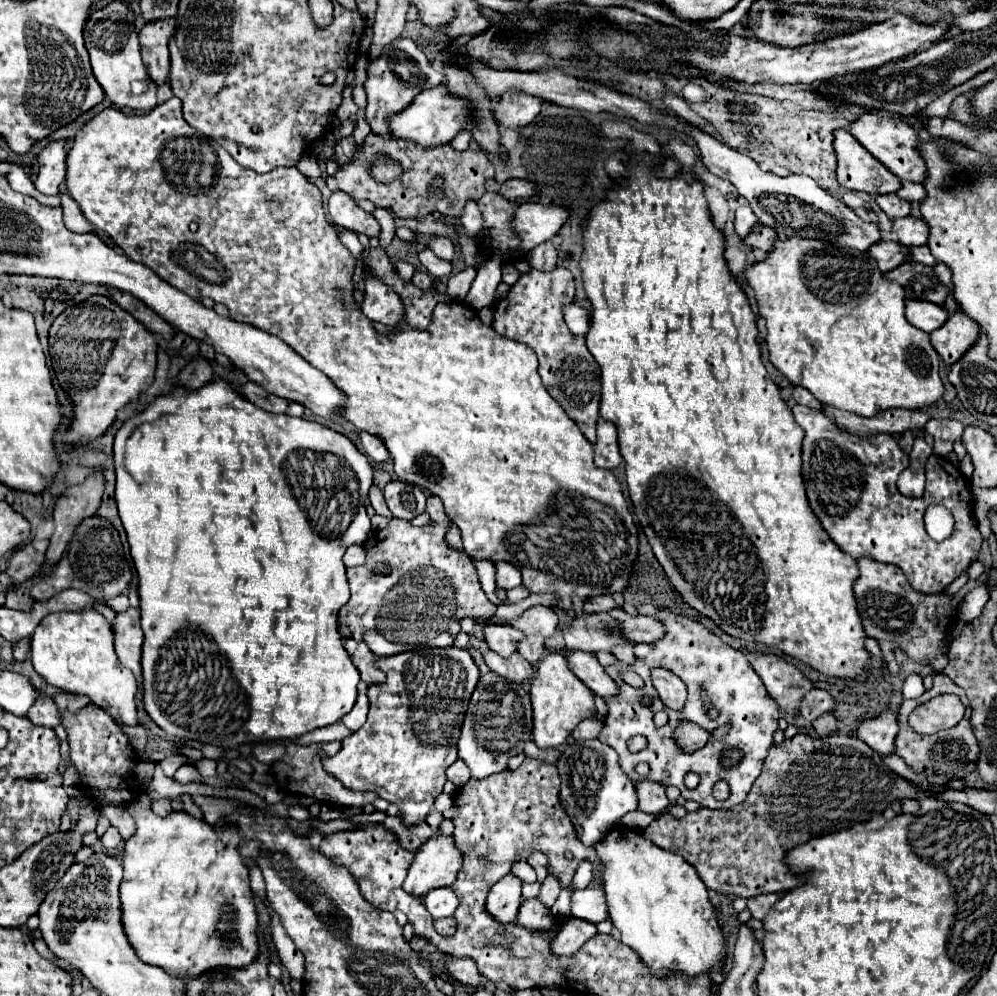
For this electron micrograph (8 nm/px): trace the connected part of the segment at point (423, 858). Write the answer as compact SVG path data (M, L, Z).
M435 836L427 840L415 854L403 890L411 896L423 898L429 890L451 886L463 856L457 852L451 836Z

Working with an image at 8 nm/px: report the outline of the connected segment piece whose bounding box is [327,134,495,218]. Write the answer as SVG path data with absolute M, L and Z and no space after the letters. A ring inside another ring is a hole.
M369 134L363 148L355 152L355 162L339 166L337 174L327 178L327 188L331 192L341 190L353 196L355 200L367 198L375 206L393 212L397 218L417 218L433 212L441 212L441 216L459 218L463 212L463 206L469 200L477 202L485 194L485 180L493 178L493 174L495 174L493 164L489 162L487 154L481 150L477 142L471 142L469 150L459 152L459 150L453 150L451 144L423 148L419 144L397 144L395 140L381 140L379 136ZM383 148L391 148L393 160L397 160L403 170L401 176L389 184L375 180L367 170L367 166L371 166L373 160L377 160L377 156L383 154ZM435 178L443 178L443 186L431 192L431 182Z

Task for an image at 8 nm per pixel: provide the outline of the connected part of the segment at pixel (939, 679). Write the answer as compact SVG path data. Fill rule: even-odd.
M943 672L935 674L933 688L931 688L929 692L925 692L925 694L923 694L921 698L917 698L917 700L903 702L903 704L901 704L899 718L897 718L897 722L899 722L899 734L897 734L897 738L895 738L895 754L901 756L901 758L907 762L907 766L911 766L915 772L925 774L925 776L929 778L929 782L933 782L933 784L937 784L937 786L943 786L943 784L945 784L947 780L951 780L951 778L957 778L957 780L965 778L967 774L975 772L975 768L977 768L977 758L979 758L979 746L977 746L977 738L973 736L973 730L971 730L971 726L969 726L969 716L971 716L971 708L969 708L969 700L967 700L965 692L963 692L955 682L951 682ZM945 692L957 694L957 696L961 698L961 702L965 704L967 710L965 710L963 722L957 724L957 728L939 732L939 734L935 734L935 736L919 736L919 734L915 734L913 728L907 724L909 712L911 712L915 706L923 704L925 700L929 700L929 698L933 698L933 696L937 696L937 694L945 694Z

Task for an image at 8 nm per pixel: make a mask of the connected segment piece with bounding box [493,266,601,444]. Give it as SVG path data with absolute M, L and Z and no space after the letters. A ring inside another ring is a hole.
M557 266L551 272L531 270L523 274L509 294L495 304L493 330L505 338L527 344L539 356L539 374L547 392L561 404L561 408L571 416L579 426L583 436L595 444L595 424L599 418L599 400L601 400L601 374L599 364L585 346L585 340L577 340L565 320L563 304L573 302L575 282L573 274L567 268Z

